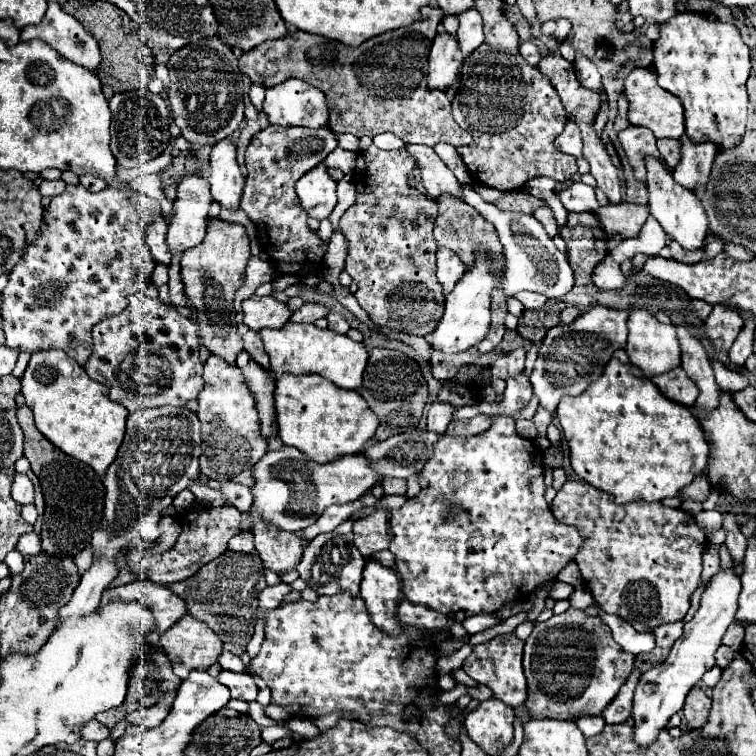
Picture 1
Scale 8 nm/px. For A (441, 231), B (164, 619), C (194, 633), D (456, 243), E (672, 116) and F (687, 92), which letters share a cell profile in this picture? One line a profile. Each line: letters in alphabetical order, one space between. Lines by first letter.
A D
B
C
E
F

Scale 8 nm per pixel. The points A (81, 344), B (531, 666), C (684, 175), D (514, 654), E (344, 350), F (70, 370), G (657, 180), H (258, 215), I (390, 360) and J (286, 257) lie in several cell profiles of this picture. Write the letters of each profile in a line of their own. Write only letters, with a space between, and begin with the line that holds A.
A
B
C
D
E
F
G
H J
I

